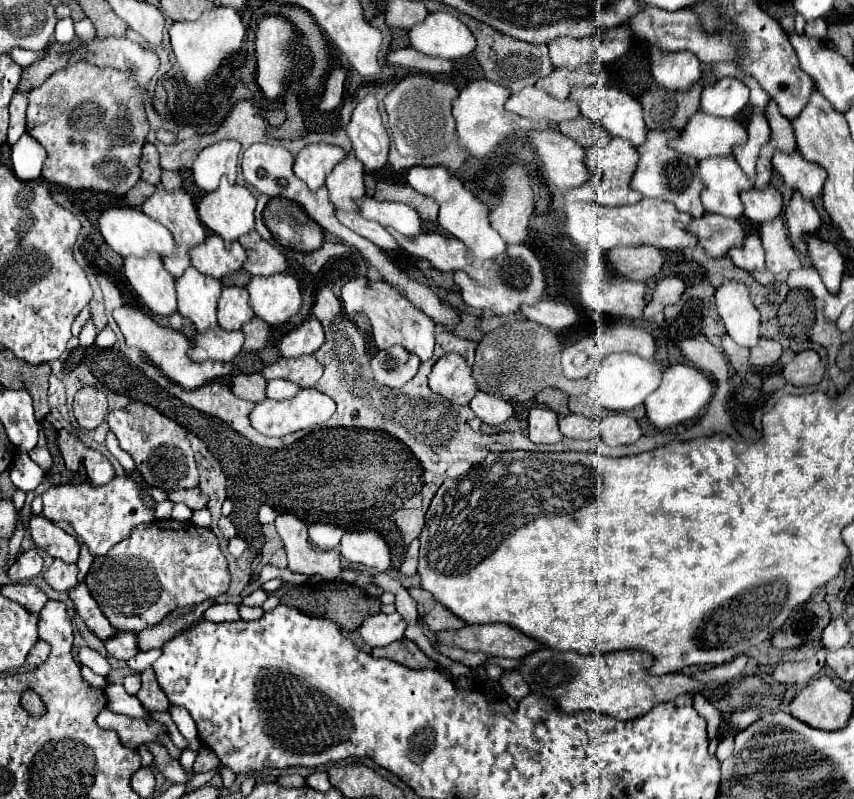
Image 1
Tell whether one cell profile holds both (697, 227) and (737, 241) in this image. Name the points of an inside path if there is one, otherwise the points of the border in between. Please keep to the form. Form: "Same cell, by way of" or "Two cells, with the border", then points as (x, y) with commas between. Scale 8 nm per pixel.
Same cell, by way of (719, 228)

